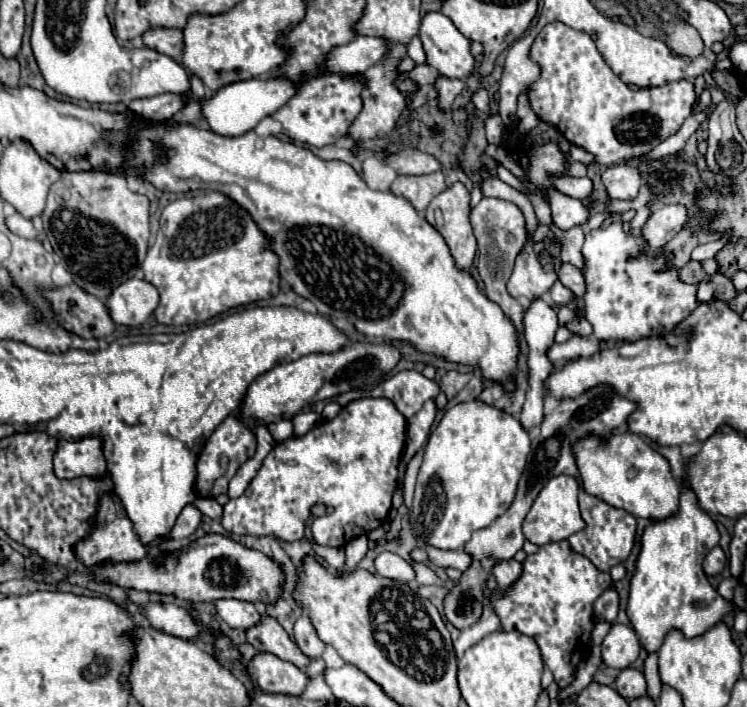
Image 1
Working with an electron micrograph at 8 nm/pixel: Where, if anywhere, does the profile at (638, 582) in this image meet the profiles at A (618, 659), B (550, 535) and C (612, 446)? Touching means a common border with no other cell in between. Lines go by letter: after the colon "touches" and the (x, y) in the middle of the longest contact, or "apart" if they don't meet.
A: touches (635, 634)
B: apart
C: touches (676, 510)

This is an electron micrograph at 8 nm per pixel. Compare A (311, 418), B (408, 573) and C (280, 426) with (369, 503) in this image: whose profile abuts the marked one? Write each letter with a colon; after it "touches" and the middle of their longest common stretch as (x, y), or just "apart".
A: touches (308, 430)
B: apart
C: touches (285, 440)

